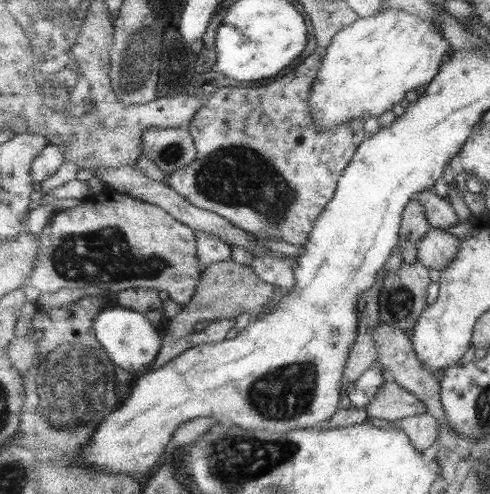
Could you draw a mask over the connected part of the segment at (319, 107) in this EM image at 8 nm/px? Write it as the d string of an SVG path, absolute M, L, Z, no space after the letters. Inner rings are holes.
M383 9L373 16L356 20L351 26L340 30L331 46L324 50L323 64L308 103L317 131L349 123L351 119L378 117L393 110L393 106L399 104L409 90L415 90L421 84L428 85L436 78L445 63L447 52L451 50L452 43L443 35L441 25L405 9Z

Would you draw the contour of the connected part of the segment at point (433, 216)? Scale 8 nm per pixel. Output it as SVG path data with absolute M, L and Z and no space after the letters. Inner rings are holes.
M422 191L413 195L411 201L421 201L425 205L427 217L429 217L429 221L431 221L431 225L434 228L453 228L453 226L457 226L460 223L459 216L451 206L448 197L441 197L433 192Z

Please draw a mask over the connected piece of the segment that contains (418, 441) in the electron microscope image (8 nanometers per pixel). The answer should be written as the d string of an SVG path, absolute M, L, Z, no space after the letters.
M425 412L401 419L400 428L411 437L413 447L423 451L431 448L431 444L439 439L441 421L435 415Z

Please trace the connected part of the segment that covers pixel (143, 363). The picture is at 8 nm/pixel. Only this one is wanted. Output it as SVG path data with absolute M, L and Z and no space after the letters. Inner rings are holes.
M115 298L96 317L95 329L97 338L104 345L113 364L128 371L135 378L147 373L163 347L162 329L157 328L145 313L123 307Z

